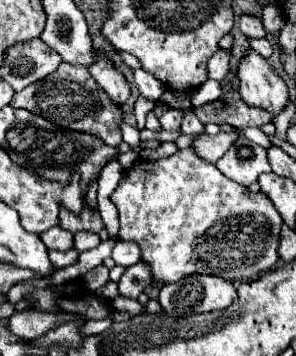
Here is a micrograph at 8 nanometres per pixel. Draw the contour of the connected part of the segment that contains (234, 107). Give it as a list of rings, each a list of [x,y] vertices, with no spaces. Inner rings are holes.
[[[236,91],[226,93],[218,101],[212,101],[204,107],[194,109],[194,113],[204,125],[206,123],[218,123],[218,125],[228,123],[234,129],[242,129],[242,127],[248,127],[248,125],[260,127],[262,123],[272,121],[270,113],[266,113],[264,109],[246,105]]]

